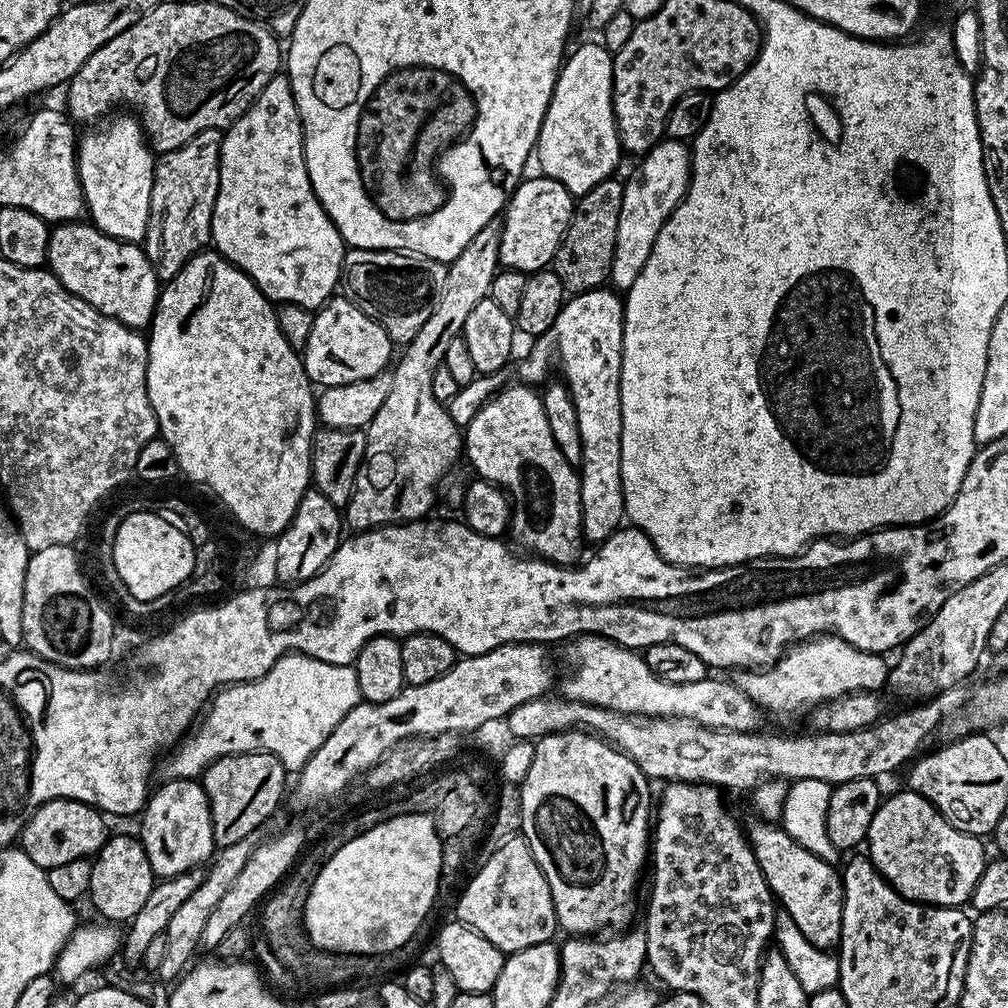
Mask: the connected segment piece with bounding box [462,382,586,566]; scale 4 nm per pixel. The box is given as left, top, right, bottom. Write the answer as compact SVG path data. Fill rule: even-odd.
M524 382L509 383L500 389L487 404L483 404L474 414L462 432L462 452L472 463L477 477L497 484L512 502L513 536L525 553L535 554L551 564L572 566L581 559L580 551L586 547L582 526L582 498L580 497L580 477L577 469L558 450L554 434L550 434L550 422L546 422L546 410L541 393Z

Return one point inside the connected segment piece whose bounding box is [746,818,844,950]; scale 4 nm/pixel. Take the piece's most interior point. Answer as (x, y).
(809, 889)

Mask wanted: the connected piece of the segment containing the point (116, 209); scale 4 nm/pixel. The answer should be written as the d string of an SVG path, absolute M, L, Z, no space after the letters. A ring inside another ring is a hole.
M132 114L124 115L128 116L113 115L105 128L79 137L76 172L80 175L84 207L91 223L99 232L105 232L116 240L140 244L148 225L156 160L139 119Z

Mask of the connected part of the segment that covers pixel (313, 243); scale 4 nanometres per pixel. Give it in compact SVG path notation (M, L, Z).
M277 74L262 86L255 102L233 122L224 132L224 141L220 151L220 181L218 182L218 198L214 202L214 214L212 215L212 239L215 251L221 256L225 256L236 268L240 268L250 277L262 290L262 294L273 302L280 304L297 304L303 308L319 310L333 299L340 283L340 268L344 265L344 254L346 245L344 239L340 237L340 232L334 226L332 219L326 214L322 202L314 194L314 186L310 182L310 174L306 170L306 158L304 157L304 127L300 124L298 106L294 102L292 87L287 75Z

